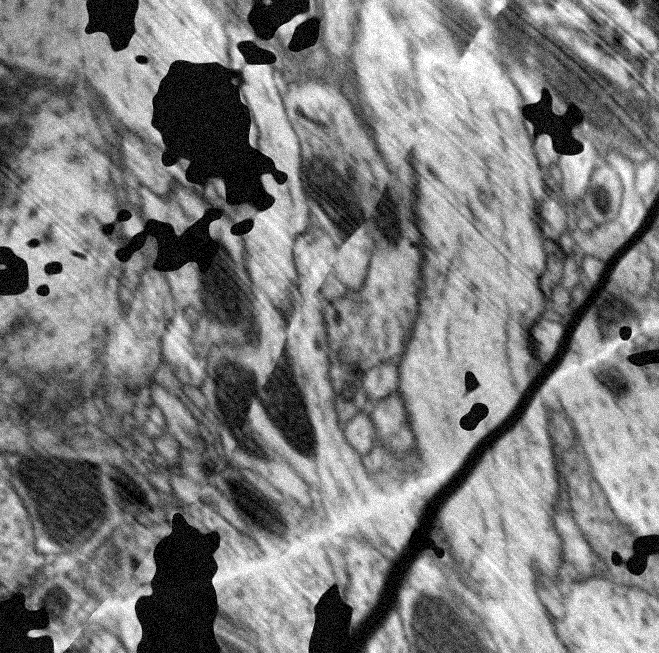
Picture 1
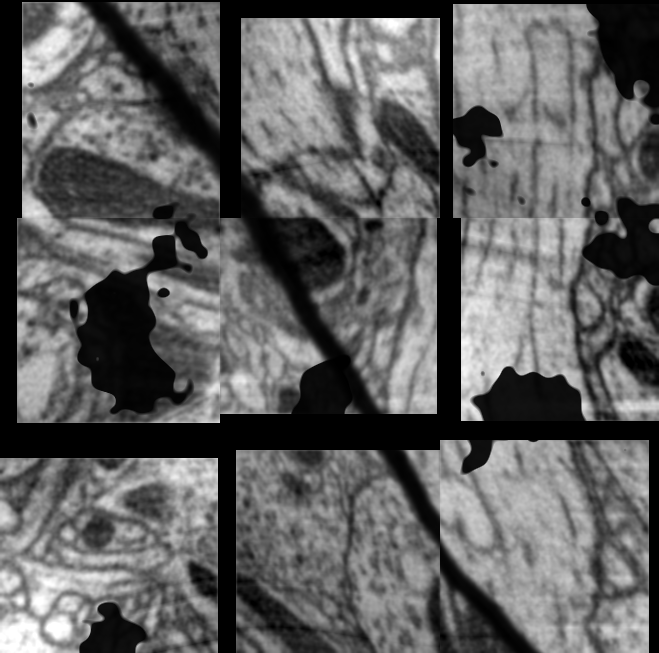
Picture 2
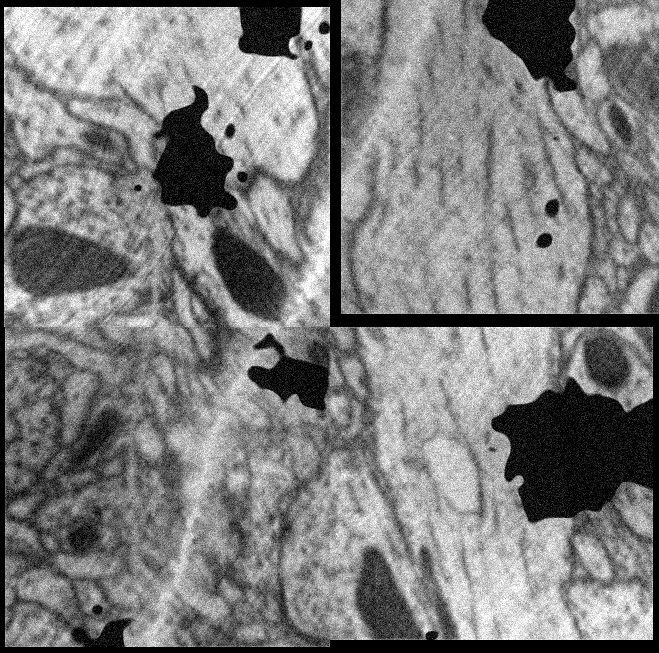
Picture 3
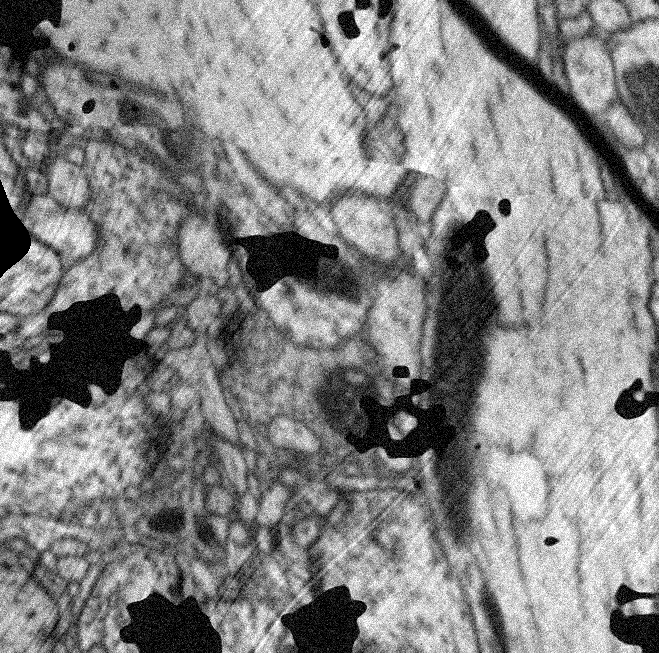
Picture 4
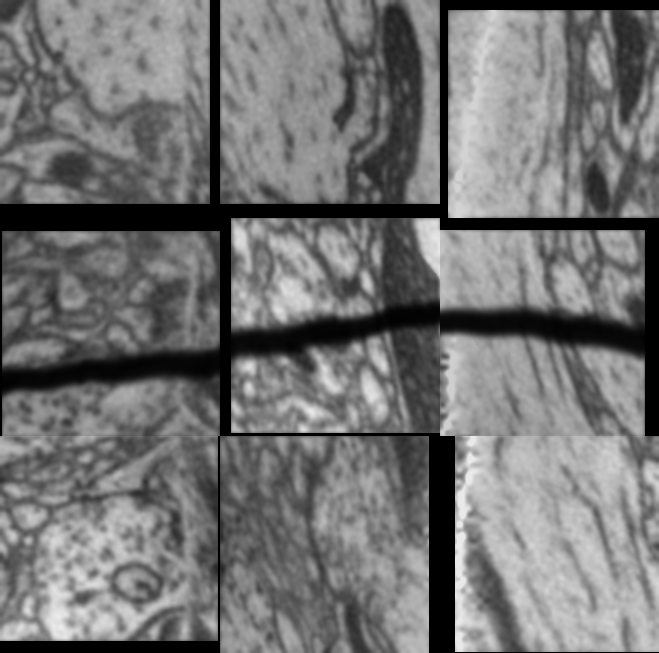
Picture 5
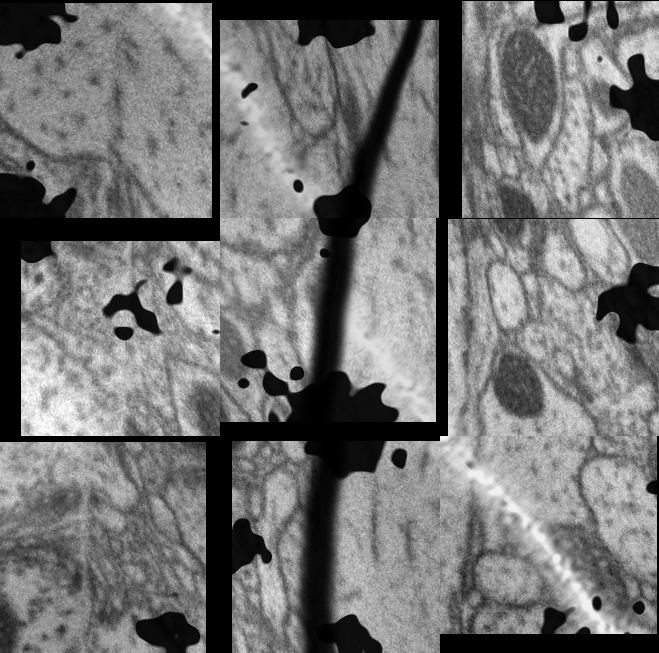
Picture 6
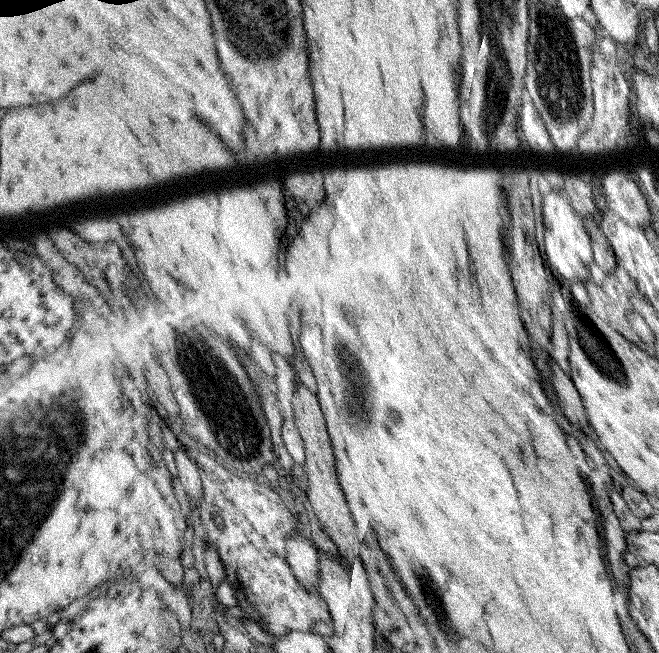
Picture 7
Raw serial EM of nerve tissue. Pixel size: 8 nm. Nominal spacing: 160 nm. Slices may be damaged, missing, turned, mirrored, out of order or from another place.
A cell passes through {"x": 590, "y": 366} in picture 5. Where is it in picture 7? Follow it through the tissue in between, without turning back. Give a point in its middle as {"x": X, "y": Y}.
{"x": 649, "y": 420}

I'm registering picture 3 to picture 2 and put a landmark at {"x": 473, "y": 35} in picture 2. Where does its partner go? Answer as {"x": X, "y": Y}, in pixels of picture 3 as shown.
{"x": 451, "y": 26}

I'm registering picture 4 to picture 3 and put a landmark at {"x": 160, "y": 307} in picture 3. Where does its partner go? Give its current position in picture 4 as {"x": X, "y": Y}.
{"x": 212, "y": 294}

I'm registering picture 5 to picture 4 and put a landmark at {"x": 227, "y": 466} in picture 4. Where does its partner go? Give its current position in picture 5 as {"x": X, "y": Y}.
{"x": 242, "y": 395}

